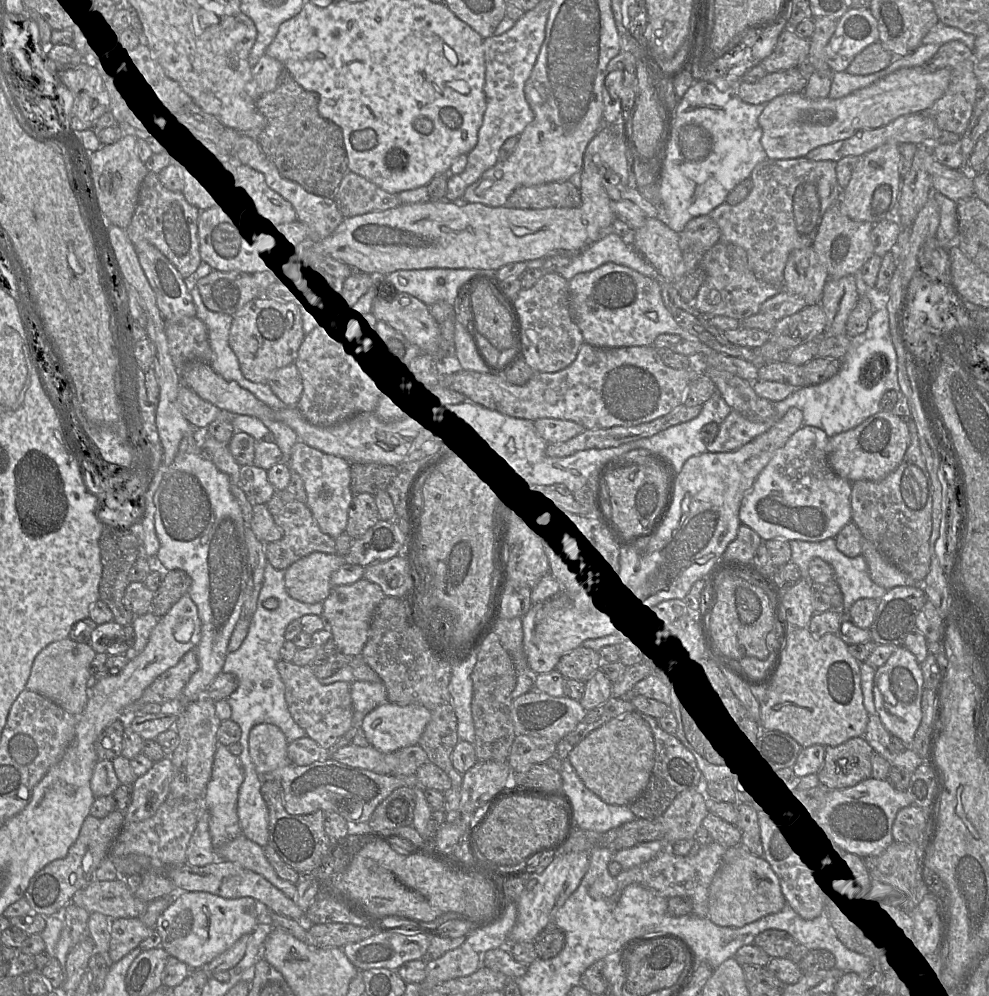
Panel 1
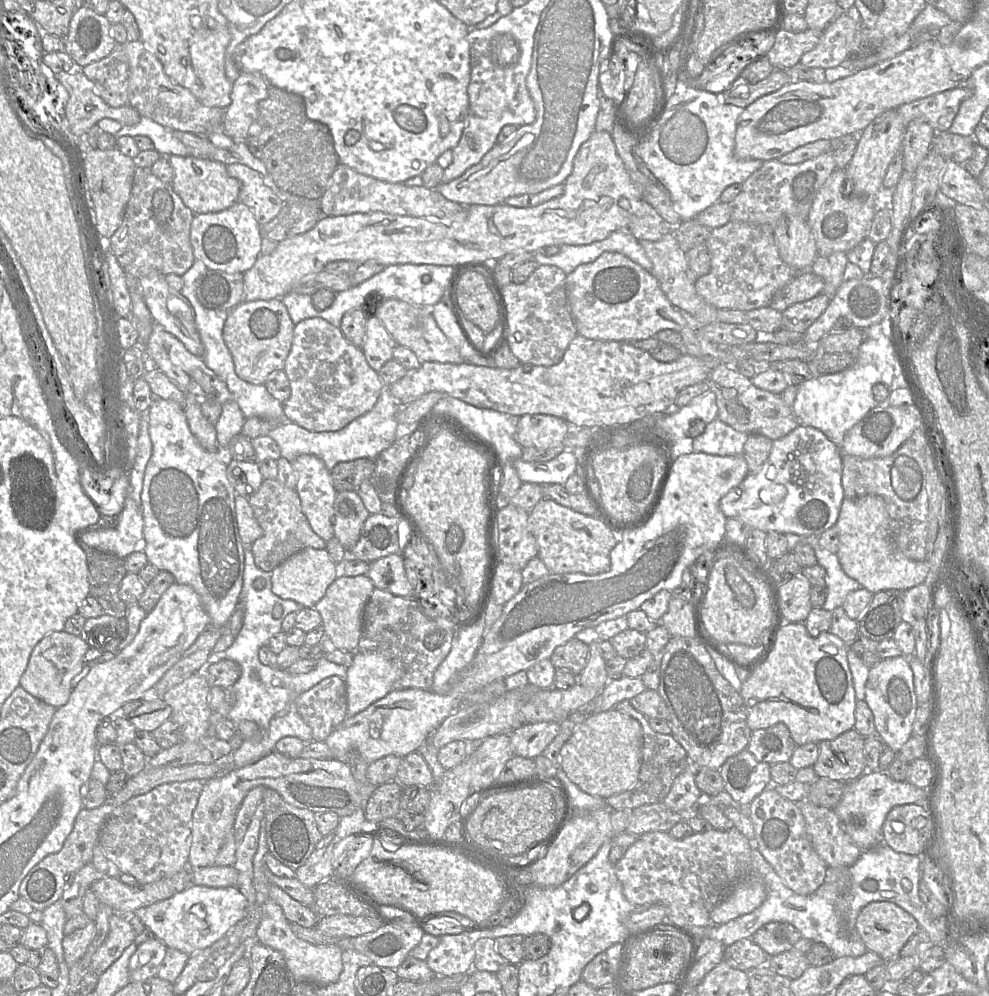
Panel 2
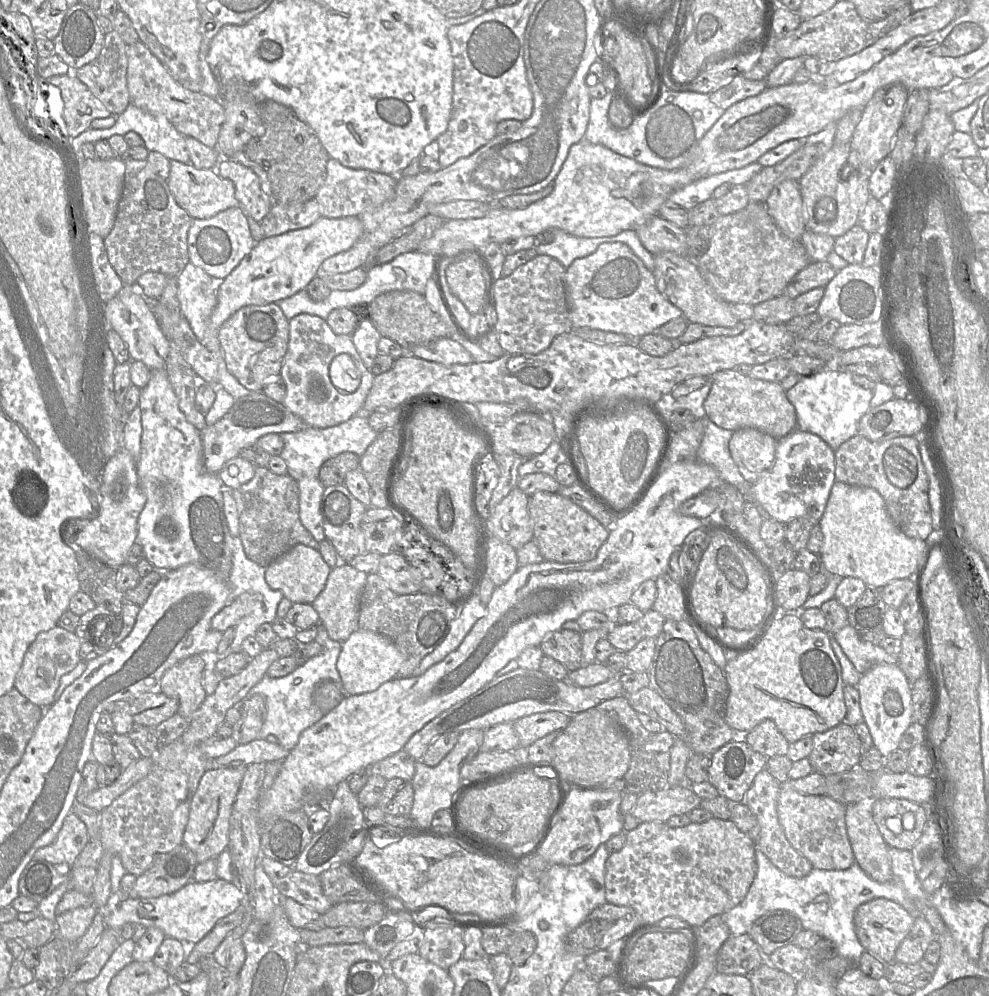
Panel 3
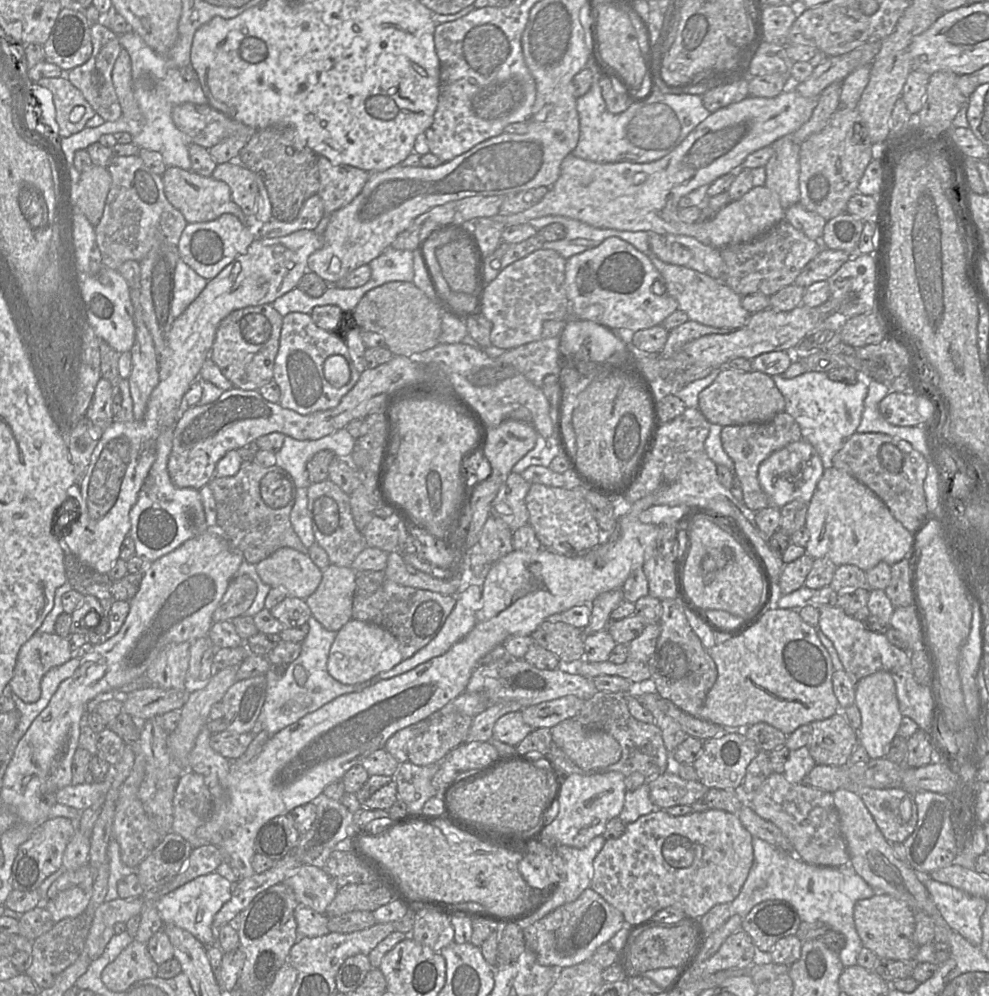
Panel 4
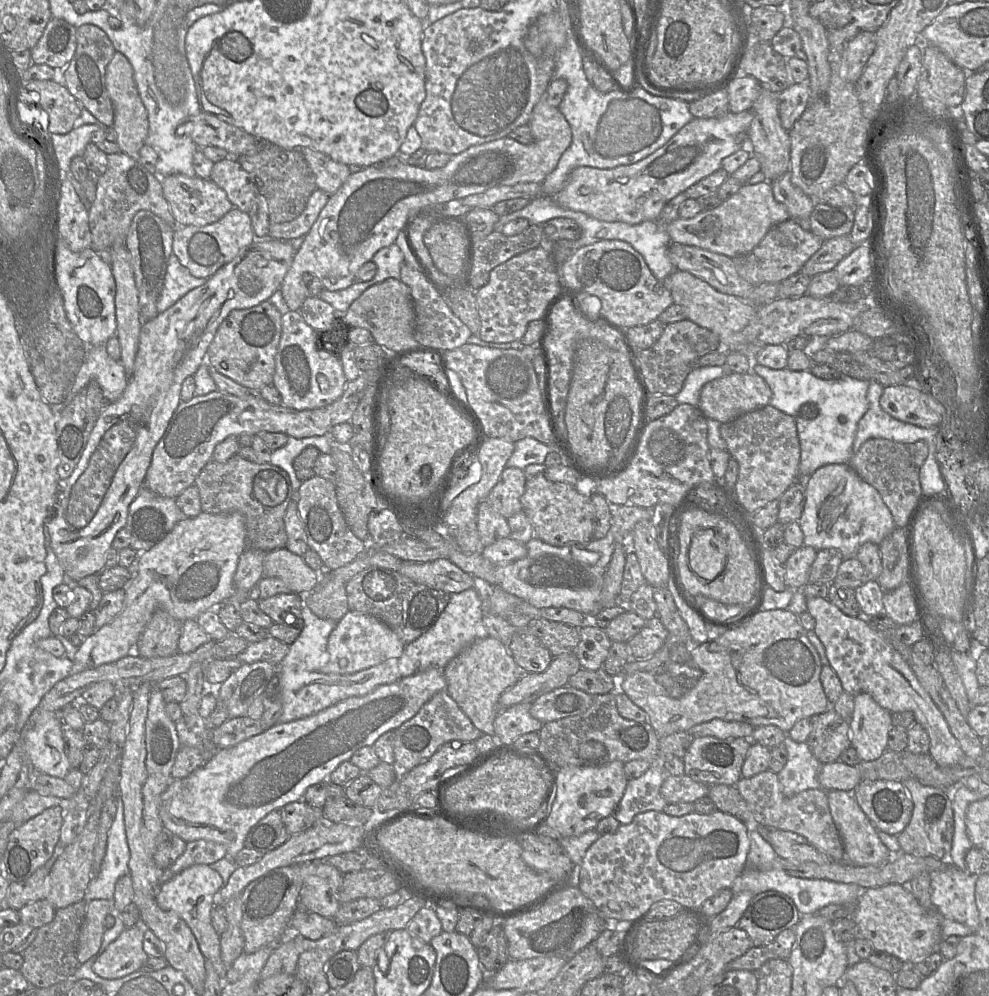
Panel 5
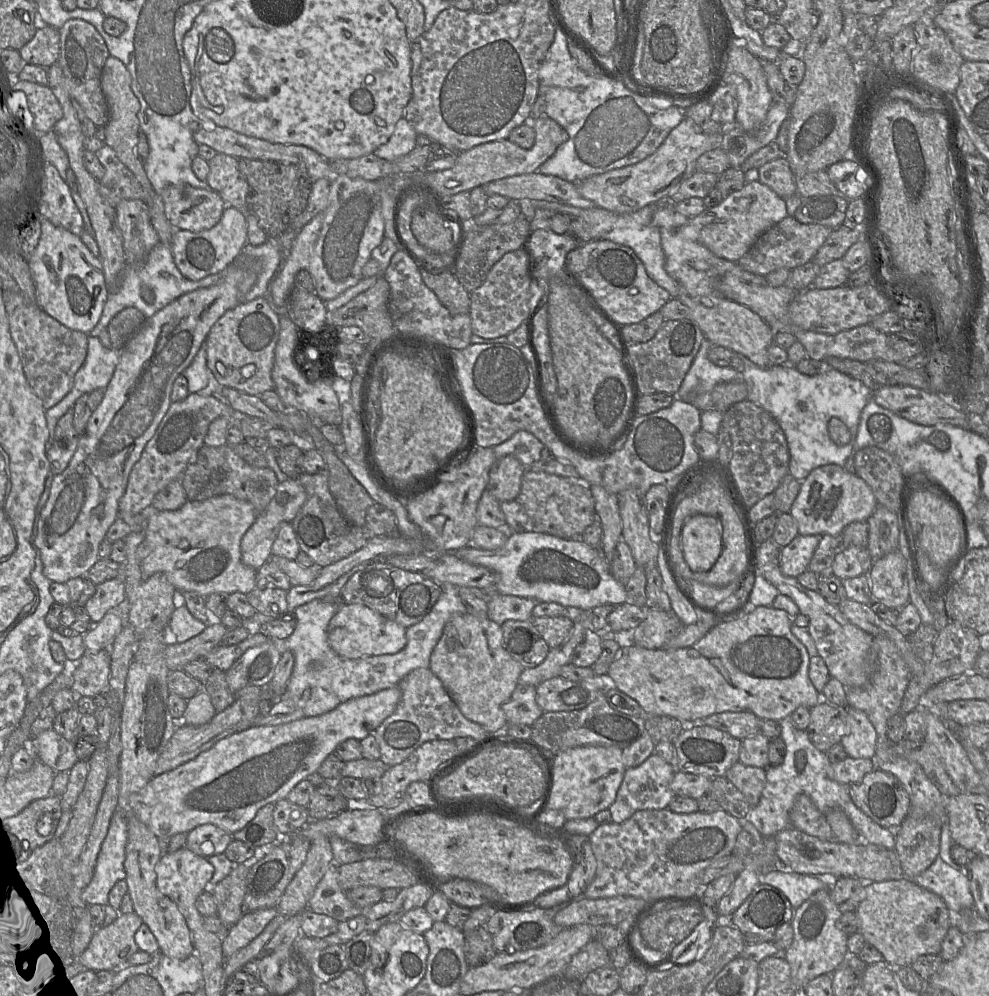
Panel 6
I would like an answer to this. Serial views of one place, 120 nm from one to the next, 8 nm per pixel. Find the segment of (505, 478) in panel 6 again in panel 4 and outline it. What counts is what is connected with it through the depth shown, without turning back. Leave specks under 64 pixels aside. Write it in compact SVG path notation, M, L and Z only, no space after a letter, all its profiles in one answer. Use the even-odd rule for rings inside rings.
M512 471L491 503L490 515L503 521L512 532L529 523L529 513L525 504L525 497L530 485L521 474Z

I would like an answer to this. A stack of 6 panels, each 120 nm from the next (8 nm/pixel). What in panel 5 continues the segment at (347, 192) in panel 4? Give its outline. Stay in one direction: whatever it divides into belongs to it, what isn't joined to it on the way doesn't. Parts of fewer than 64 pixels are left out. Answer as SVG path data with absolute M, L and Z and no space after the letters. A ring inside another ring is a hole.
M304 147L299 150L315 175L317 188L329 196L342 186L352 169L358 169L336 162L330 156L311 148Z

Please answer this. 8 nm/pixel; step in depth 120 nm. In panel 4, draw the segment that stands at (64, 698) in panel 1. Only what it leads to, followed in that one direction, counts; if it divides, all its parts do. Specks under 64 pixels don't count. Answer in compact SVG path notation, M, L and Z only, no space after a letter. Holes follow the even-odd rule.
M36 632L21 646L16 674L9 682L13 693L26 703L38 701L44 675L71 658L71 643L68 637Z

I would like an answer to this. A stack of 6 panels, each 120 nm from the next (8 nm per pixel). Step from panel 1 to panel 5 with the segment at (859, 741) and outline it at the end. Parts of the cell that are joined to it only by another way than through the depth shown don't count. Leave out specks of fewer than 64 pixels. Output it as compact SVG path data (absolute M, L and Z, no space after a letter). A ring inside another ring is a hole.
M832 708L810 719L811 732L806 741L810 751L822 764L836 762L840 754L851 746L848 722Z

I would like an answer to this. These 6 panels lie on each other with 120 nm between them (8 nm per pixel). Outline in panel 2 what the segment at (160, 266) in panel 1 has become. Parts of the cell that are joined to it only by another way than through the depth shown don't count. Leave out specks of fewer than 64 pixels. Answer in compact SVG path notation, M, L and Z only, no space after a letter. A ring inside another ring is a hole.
M149 274L139 279L144 301L158 325L179 339L190 353L202 357L204 346L197 332L193 309L180 291L168 285L164 276Z

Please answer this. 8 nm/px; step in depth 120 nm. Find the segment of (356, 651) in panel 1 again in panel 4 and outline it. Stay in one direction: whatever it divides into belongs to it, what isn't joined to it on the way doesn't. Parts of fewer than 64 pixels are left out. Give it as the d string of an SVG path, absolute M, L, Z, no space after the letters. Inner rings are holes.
M330 564L322 573L319 586L305 601L325 629L338 632L352 619L356 572Z

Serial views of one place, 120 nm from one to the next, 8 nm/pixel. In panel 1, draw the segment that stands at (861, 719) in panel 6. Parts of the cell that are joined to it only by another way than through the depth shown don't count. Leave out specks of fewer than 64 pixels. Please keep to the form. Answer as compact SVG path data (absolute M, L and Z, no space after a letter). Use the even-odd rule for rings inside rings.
M901 646L887 662L875 670L873 698L877 714L884 727L893 736L900 738L906 746L911 746L922 720L921 699L924 678L916 657Z

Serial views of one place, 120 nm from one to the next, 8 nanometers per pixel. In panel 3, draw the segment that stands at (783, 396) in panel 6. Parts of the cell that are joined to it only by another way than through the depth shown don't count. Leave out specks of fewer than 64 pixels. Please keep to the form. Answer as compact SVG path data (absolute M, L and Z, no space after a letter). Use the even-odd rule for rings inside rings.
M825 369L802 377L795 386L786 391L786 396L796 411L797 429L819 436L834 451L858 434L859 422L870 410L873 391L855 384L852 375L853 373Z

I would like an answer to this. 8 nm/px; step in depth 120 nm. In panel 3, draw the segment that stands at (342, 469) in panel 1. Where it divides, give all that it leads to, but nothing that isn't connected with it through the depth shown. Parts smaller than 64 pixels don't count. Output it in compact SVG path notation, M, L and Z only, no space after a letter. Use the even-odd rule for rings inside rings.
M303 477L297 481L299 491L299 518L303 526L319 543L325 540L320 510L324 486L318 478Z

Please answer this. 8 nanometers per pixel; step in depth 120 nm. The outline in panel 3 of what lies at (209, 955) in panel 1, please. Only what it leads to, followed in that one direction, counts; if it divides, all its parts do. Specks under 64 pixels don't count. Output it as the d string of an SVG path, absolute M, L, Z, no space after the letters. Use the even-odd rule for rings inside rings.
M215 878L205 882L189 882L178 891L157 898L126 898L117 908L104 911L106 928L120 929L126 923L161 929L166 937L177 939L187 946L200 942L225 916L234 912L244 899L232 883Z

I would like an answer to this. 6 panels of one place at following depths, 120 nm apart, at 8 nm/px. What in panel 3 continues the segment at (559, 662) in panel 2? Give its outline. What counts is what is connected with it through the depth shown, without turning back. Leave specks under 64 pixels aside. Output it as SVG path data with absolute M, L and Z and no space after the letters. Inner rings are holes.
M561 628L547 633L539 647L571 672L583 666L581 633Z

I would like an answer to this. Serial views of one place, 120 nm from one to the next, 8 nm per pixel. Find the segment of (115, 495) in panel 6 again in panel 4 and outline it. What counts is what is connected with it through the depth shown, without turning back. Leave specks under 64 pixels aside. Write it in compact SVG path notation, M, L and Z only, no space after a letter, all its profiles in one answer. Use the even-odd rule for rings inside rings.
M299 230L294 233L291 233L286 236L277 237L277 238L256 238L248 247L247 251L244 254L237 256L234 261L228 264L215 278L208 280L206 287L203 291L198 295L198 297L185 309L185 311L178 316L168 335L167 345L162 352L162 355L158 357L159 360L159 383L152 391L150 398L147 403L146 411L141 420L134 420L132 422L114 422L111 426L109 426L103 433L100 438L97 446L95 447L91 460L88 465L87 471L81 481L80 485L80 493L81 500L85 502L86 506L86 514L84 517L80 517L76 512L76 498L72 497L70 500L70 504L74 506L73 510L68 514L62 514L58 517L58 522L54 528L52 528L52 534L56 533L57 538L65 544L70 551L84 564L90 566L97 572L101 574L107 574L114 563L120 558L120 548L123 540L126 536L129 535L131 523L130 523L130 510L132 506L135 504L138 498L139 491L156 459L156 441L159 435L169 426L175 425L182 409L184 408L184 394L189 389L190 385L198 379L200 376L200 370L203 366L205 360L209 357L211 352L212 345L214 343L214 339L216 336L216 331L220 322L232 311L245 308L248 306L258 306L262 304L272 304L277 298L284 295L288 291L296 288L303 277L303 275L308 271L307 261L309 256L314 253L316 250L320 249L323 246L323 237L312 230Z

